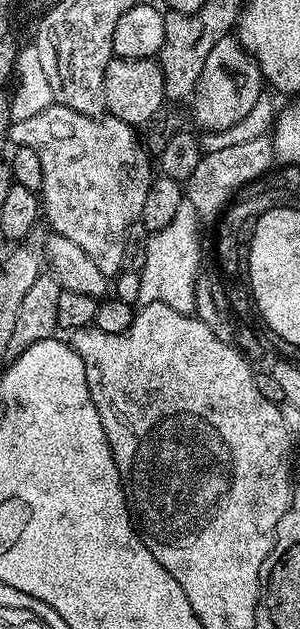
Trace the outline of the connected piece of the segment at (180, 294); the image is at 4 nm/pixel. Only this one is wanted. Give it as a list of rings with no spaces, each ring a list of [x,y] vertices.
[[[185,202],[178,206],[174,222],[162,230],[151,233],[144,245],[144,265],[140,269],[142,286],[140,287],[140,304],[162,302],[170,310],[189,314],[195,313],[195,284],[200,273],[200,227],[201,219],[196,215],[194,206]]]

